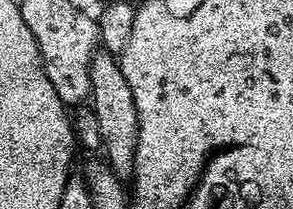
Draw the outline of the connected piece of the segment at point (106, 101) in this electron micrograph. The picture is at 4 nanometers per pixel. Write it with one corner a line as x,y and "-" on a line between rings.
103,49
97,50
96,56
90,61
90,81
90,104
96,114
96,131
100,134
100,143
108,154
107,166
121,177
131,176
134,149
138,145
138,111
134,109
134,93
130,93
130,81
122,77
117,56
109,55

